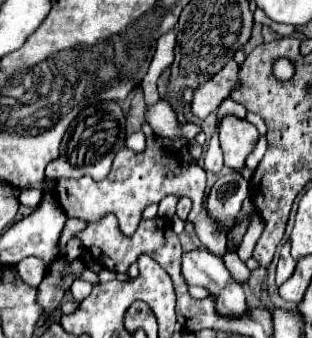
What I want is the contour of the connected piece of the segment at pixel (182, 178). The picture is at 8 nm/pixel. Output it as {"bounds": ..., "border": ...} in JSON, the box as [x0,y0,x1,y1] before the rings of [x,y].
{"bounds":[55,139,227,257],"border":[[[147,139],[149,145],[145,153],[133,153],[131,149],[123,147],[115,159],[111,173],[103,181],[95,181],[93,177],[85,175],[81,179],[57,179],[55,185],[55,199],[59,201],[61,209],[67,213],[67,217],[77,217],[77,219],[87,219],[87,221],[97,221],[103,219],[105,215],[113,213],[119,219],[121,233],[131,235],[139,221],[141,213],[147,205],[159,203],[163,195],[175,193],[175,195],[185,195],[193,201],[193,209],[189,213],[189,221],[195,225],[195,231],[201,239],[201,243],[223,257],[227,253],[225,247],[225,237],[217,237],[213,233],[213,221],[209,221],[209,215],[205,213],[205,187],[207,187],[207,175],[205,169],[189,155],[187,141],[185,139]]]}

